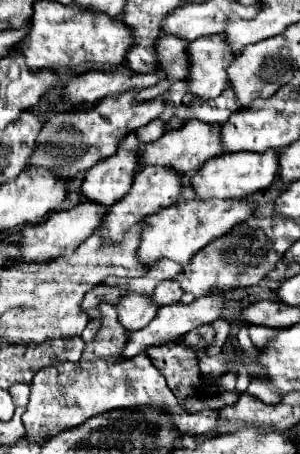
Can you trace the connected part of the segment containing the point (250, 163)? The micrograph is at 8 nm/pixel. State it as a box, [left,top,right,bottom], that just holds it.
[190,149,278,199]

